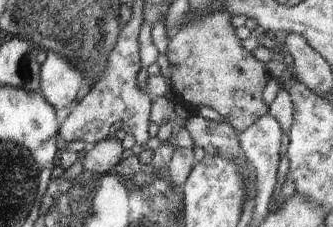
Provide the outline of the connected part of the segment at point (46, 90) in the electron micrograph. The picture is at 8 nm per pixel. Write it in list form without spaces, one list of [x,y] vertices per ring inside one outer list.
[[[49,51],[45,61],[41,63],[40,75],[38,93],[42,94],[54,109],[66,109],[66,107],[70,107],[72,102],[76,101],[76,95],[78,95],[84,79],[82,72],[76,66],[71,66],[66,58]]]

